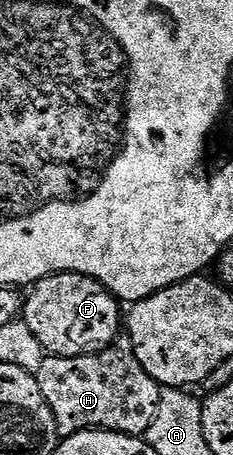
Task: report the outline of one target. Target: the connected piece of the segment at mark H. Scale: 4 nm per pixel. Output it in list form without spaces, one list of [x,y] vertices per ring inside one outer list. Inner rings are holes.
[[[109,346],[85,356],[45,355],[41,368],[34,375],[42,390],[42,398],[46,398],[54,414],[61,437],[89,430],[121,432],[127,436],[143,437],[158,414],[161,386],[143,369],[131,351],[123,352],[120,346]]]

